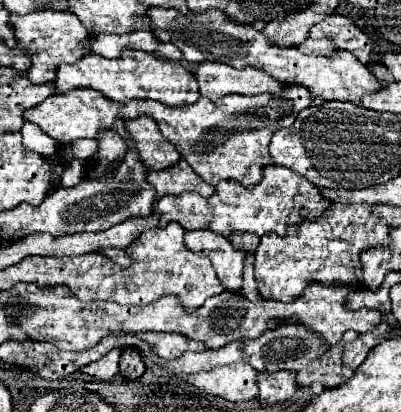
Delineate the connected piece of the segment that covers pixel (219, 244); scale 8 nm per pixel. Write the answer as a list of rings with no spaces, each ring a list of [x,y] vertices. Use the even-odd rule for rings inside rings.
[[[200,229],[200,231],[186,231],[184,243],[188,245],[190,251],[210,257],[214,269],[218,271],[220,281],[228,291],[232,293],[240,291],[244,255],[240,251],[234,251],[226,237],[208,229]]]

